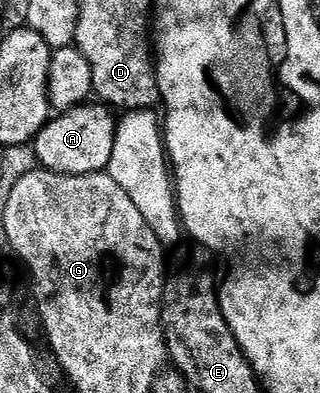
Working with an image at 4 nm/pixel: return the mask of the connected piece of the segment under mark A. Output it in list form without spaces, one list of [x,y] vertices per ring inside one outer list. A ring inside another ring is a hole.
[[[95,101],[84,102],[71,110],[56,114],[33,141],[38,166],[62,175],[88,175],[98,171],[106,172],[109,157],[113,157],[115,124],[112,108]]]

